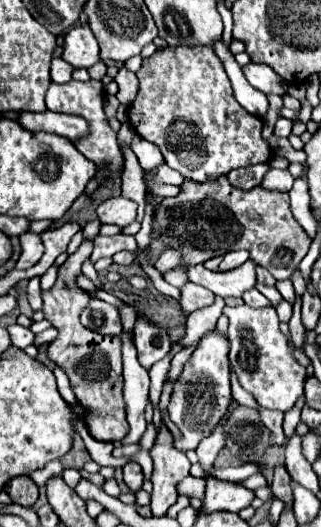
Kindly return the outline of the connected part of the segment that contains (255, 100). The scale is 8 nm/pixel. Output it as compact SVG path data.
M219 41L215 47L215 53L219 55L219 59L223 61L225 65L225 71L231 79L231 85L233 85L233 91L235 91L235 99L241 103L241 107L245 107L251 115L257 115L257 117L263 117L267 113L267 107L269 107L269 101L267 101L267 95L263 95L261 91L257 91L255 87L249 85L249 81L245 79L243 71L241 71L241 65L235 61L235 57L229 53L229 49Z

